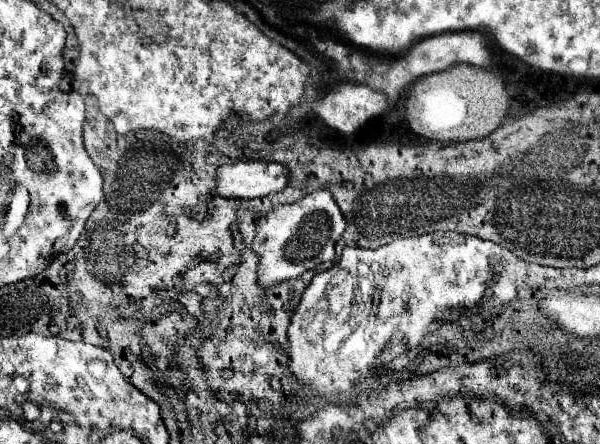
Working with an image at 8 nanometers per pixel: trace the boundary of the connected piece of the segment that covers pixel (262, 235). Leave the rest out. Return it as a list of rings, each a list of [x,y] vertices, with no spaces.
[[[315,190],[293,204],[277,206],[257,226],[255,252],[261,258],[261,264],[257,268],[259,284],[263,288],[269,288],[281,280],[297,278],[321,262],[335,260],[335,242],[343,230],[345,218],[329,190]]]

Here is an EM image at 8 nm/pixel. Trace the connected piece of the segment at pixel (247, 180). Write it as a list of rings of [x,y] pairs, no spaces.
[[[235,162],[217,170],[217,192],[225,198],[261,198],[285,188],[289,168],[277,162]]]

